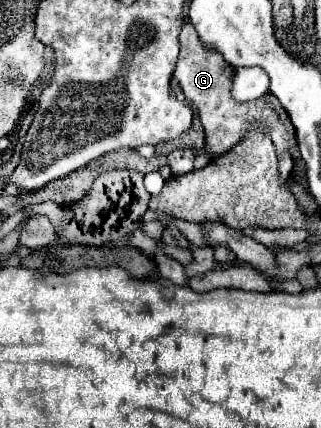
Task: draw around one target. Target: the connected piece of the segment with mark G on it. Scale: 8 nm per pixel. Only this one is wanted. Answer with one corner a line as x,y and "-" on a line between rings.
185,23
181,33
179,33
179,43
181,43
181,53
173,71
173,79
177,79
179,87
183,89
185,97
189,103
199,111
203,129
205,129
205,141
207,141
207,151
211,155
221,155
227,153
235,143
239,143
245,133
259,123
259,127
265,127
265,131
271,135
277,153
279,153
279,171
281,179
287,181
291,169
293,169
293,159
289,149
295,145
295,131
293,123
289,123
289,115
283,111
281,103
265,95
257,101
249,103
239,103
231,95
231,85
233,85
233,67
221,57
219,51
205,47
201,39
197,37
197,31
191,23

